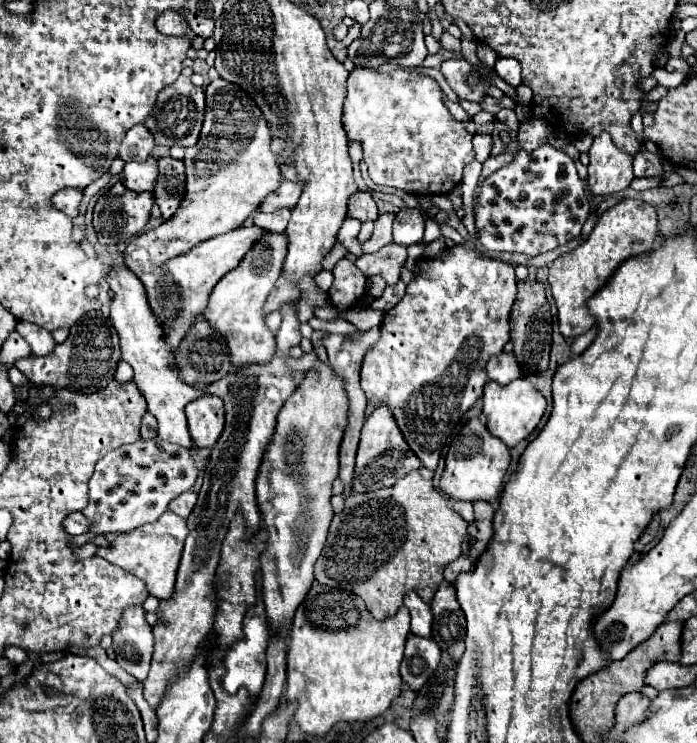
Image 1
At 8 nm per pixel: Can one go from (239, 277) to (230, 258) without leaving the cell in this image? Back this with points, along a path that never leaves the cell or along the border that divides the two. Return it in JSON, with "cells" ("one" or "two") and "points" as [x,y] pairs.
{"cells":"two","points":[[208,302],[214,286],[228,272],[231,272],[240,265],[244,256],[251,250],[251,247],[259,239],[262,239],[263,236]]}

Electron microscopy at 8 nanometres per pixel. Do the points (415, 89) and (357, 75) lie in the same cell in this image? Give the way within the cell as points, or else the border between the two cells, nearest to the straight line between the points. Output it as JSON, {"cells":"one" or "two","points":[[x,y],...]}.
{"cells":"one","points":[[410,84]]}

